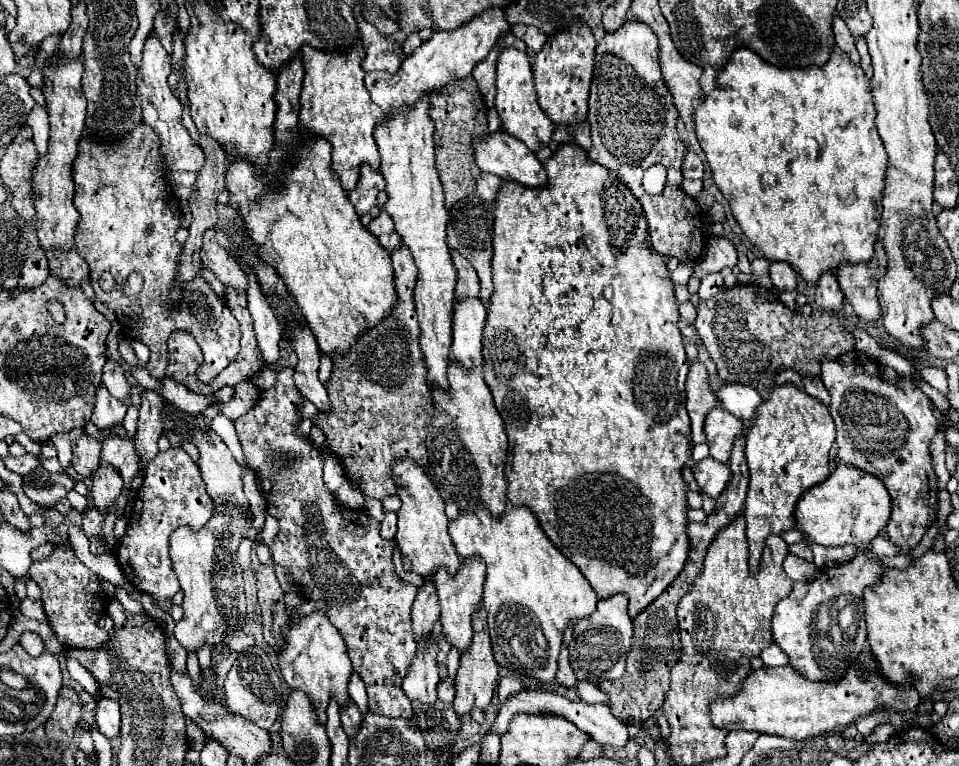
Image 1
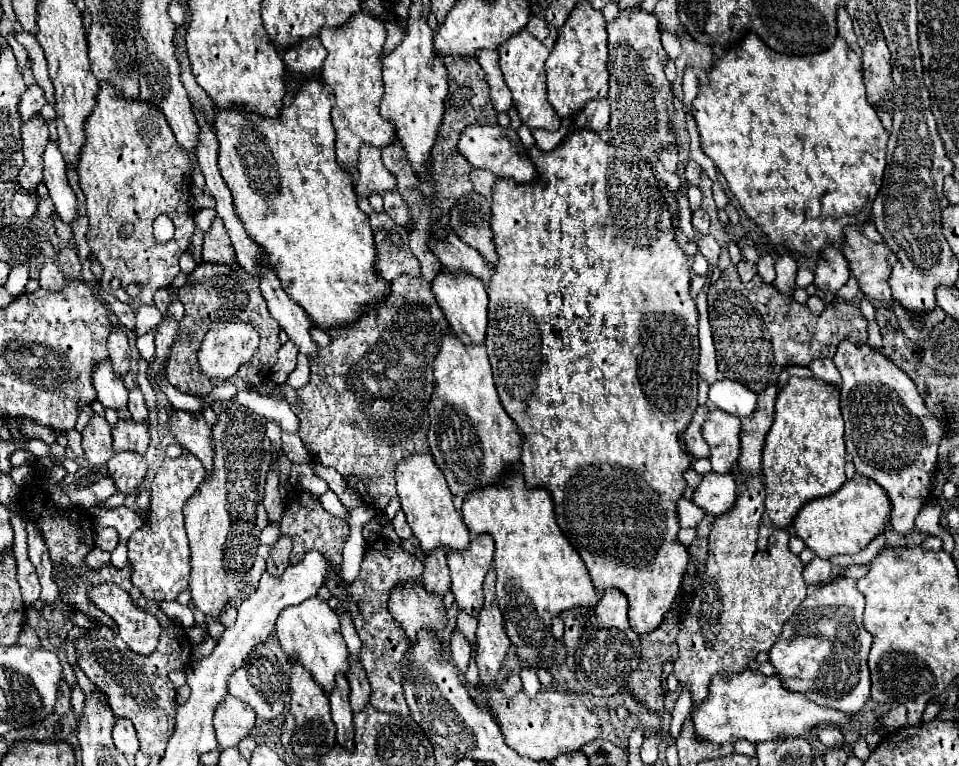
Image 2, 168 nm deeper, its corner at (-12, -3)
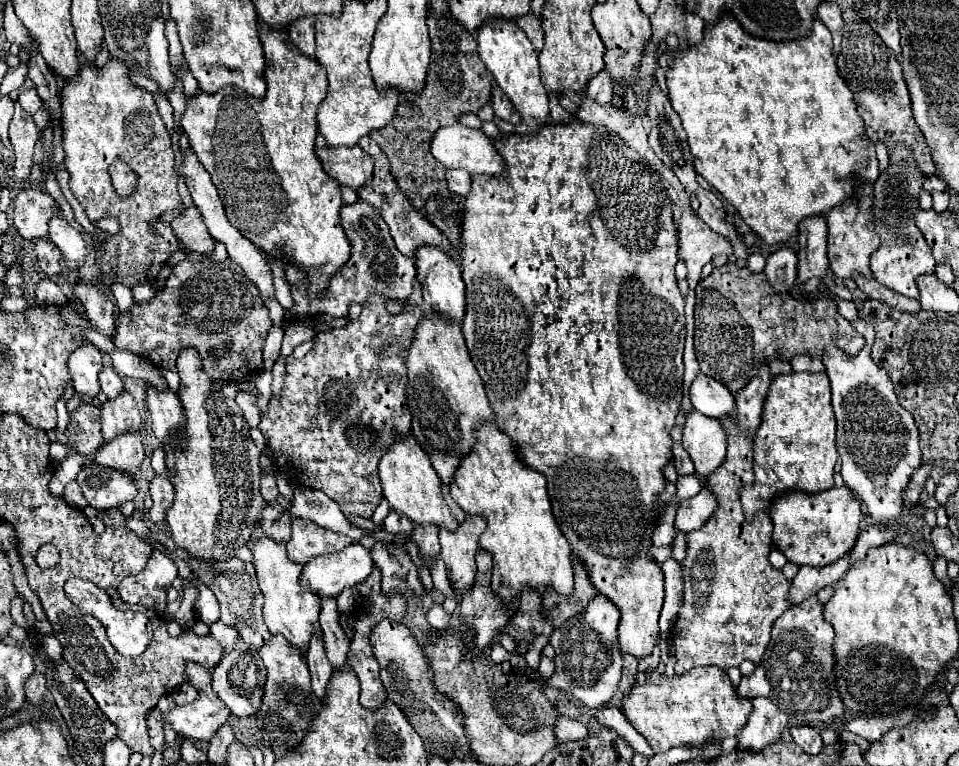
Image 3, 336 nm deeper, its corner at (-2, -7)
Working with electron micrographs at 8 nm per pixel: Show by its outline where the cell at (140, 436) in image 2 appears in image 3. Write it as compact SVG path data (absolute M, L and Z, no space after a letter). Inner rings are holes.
M122 390L118 400L108 400L102 404L102 434L104 440L112 440L114 436L140 428L140 412L134 398Z

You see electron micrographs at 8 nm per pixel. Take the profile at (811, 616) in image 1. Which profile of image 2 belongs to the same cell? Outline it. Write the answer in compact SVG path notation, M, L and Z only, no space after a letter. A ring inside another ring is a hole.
M840 576L830 584L808 586L804 602L794 610L794 616L788 618L782 634L770 650L770 662L776 666L776 674L784 680L786 688L804 692L812 702L820 706L830 706L840 712L858 712L864 706L864 702L870 698L868 652L872 644L870 632L862 628L864 602L864 594L860 594L860 590L856 588L854 578Z

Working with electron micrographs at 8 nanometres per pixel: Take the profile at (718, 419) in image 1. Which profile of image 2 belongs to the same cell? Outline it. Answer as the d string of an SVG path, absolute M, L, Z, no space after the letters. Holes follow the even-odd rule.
M714 410L702 424L714 472L732 472L740 456L740 418Z

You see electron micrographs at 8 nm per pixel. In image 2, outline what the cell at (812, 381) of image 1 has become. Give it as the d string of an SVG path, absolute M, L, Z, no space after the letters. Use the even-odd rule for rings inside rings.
M824 358L824 360L814 360L810 366L808 366L814 374L814 378L826 382L826 384L832 384L836 388L840 388L840 374L834 366L834 362L830 358Z

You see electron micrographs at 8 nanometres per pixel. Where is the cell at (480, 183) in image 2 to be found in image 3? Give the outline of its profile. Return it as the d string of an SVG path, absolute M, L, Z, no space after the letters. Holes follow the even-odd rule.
M448 170L446 180L448 180L448 188L452 192L458 192L462 196L466 196L470 192L470 174L466 170Z

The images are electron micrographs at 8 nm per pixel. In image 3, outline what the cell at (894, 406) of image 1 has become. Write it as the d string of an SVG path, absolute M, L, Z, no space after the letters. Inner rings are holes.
M854 320L852 326L866 338L860 354L848 356L834 344L828 344L822 362L832 382L832 408L838 420L836 448L842 460L842 478L866 512L878 524L892 524L902 514L902 490L908 478L918 470L922 454L918 448L918 428L910 412L906 412L894 394L890 376L870 358L874 344L874 328L866 320Z

